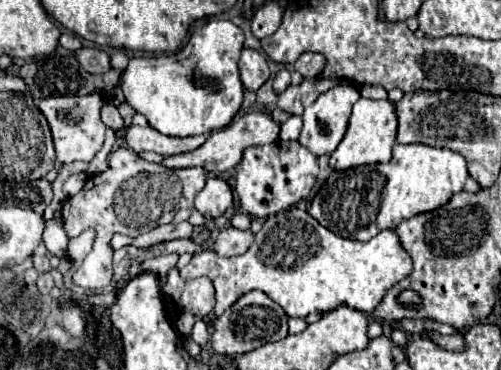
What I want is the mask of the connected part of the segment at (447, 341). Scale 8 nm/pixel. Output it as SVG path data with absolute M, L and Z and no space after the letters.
M426 332L438 346L442 346L442 348L446 348L446 350L464 350L464 346L462 346L462 342L460 342L460 338L456 336L456 334L452 334L452 336L440 336L440 334L436 334L436 332Z

